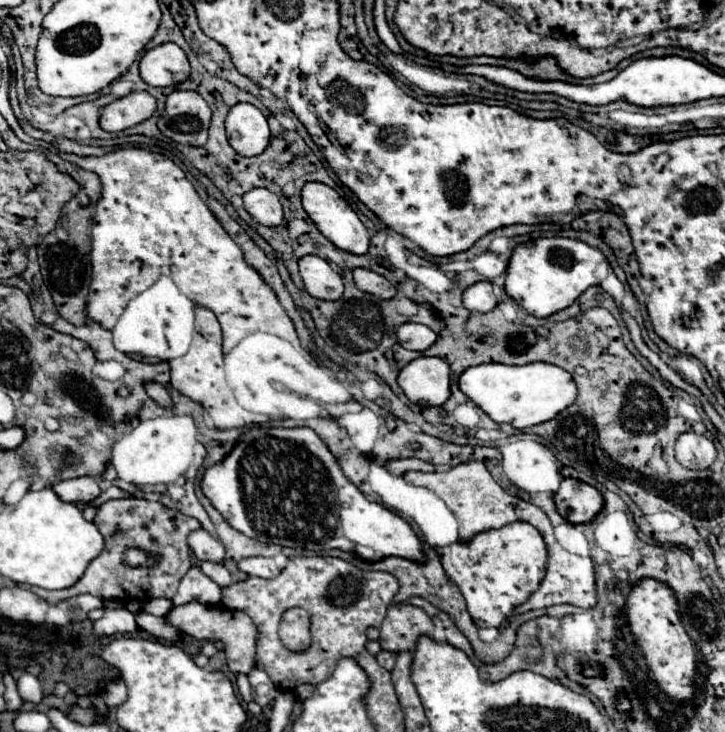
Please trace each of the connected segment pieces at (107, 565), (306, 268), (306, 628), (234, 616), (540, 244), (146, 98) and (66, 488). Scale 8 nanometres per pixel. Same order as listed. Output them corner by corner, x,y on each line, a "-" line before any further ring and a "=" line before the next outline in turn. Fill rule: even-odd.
126,497
126,499
110,499
102,503
96,511
94,525
102,533
106,545
104,545
104,551
88,565
86,573
76,585
72,585
70,589
62,589
62,591
46,591
40,587
30,587
30,585
26,587
34,591
38,597
42,597
48,605
58,605
60,601
82,594
94,595
104,601
109,599
148,601
154,597
172,599
176,595
180,579
192,567
192,557
190,557
190,547
188,547
186,537
192,531
200,529
198,519
182,515
178,509
168,509
162,503
-
126,547
138,547
138,549
150,551
158,559
158,565
152,569
126,567
122,563
122,555
=
304,255
298,261
298,271
306,291
312,297
326,301
336,301
342,297
344,291
342,277
328,265
326,259
318,255
=
294,607
284,613
280,623
280,641
292,653
300,653
310,647
310,615
306,609
=
202,607
196,615
194,637
196,639
218,639
226,645
226,663
232,673
248,675
254,669
254,653
256,653
256,625
244,611
232,611
224,607
=
550,237
534,239
514,249
506,269
504,289
520,307
524,307
526,313
534,317
550,317
552,313
570,307
580,297
580,293
592,285
600,285
620,305
624,297
624,285
618,281
610,263
598,249
578,239
=
146,91
130,93
122,99
112,101
100,113
100,127
104,131
124,131
152,117
156,111
156,99
=
92,477
60,481
52,487
52,491
66,503
88,503
100,495
100,487

